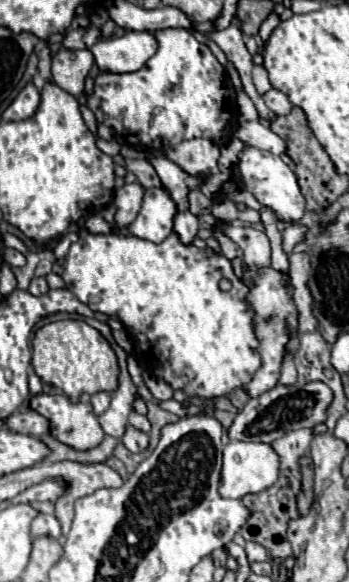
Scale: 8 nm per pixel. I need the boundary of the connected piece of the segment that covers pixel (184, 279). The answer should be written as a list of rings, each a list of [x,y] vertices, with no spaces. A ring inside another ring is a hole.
[[[84,234],[80,236],[80,240],[76,244],[70,246],[70,252],[66,256],[66,268],[64,268],[64,274],[62,274],[64,282],[66,282],[66,288],[82,302],[82,304],[88,304],[92,312],[100,312],[100,314],[106,314],[110,318],[118,318],[120,322],[126,324],[126,328],[134,334],[136,338],[136,358],[138,362],[152,374],[164,378],[174,390],[184,390],[190,398],[206,398],[206,400],[212,400],[216,396],[228,396],[230,392],[234,392],[236,388],[244,386],[246,382],[250,382],[252,374],[260,368],[260,356],[258,356],[258,340],[254,338],[254,332],[252,332],[252,308],[246,304],[246,294],[248,294],[248,286],[234,274],[234,268],[232,264],[224,258],[224,256],[218,256],[214,254],[210,248],[208,252],[202,252],[198,250],[196,246],[184,246],[176,234],[170,234],[164,242],[160,244],[154,244],[154,242],[148,242],[148,240],[142,240],[142,238],[136,238],[136,236],[122,236],[122,234]],[[222,278],[228,278],[232,282],[232,288],[230,292],[224,292],[220,290],[220,280]]]

